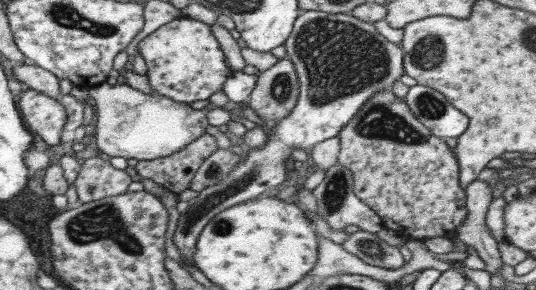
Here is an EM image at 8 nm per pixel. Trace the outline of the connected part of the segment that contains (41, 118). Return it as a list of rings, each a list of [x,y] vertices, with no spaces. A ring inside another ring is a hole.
[[[28,88],[19,95],[18,105],[30,131],[34,131],[47,145],[56,145],[60,142],[60,132],[66,121],[66,113],[59,99]]]

